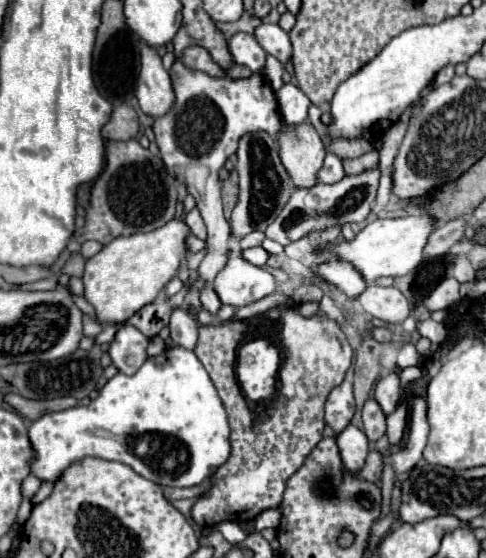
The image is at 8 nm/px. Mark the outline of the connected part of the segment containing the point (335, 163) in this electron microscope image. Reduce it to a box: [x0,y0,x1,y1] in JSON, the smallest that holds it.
[318,153,346,185]

